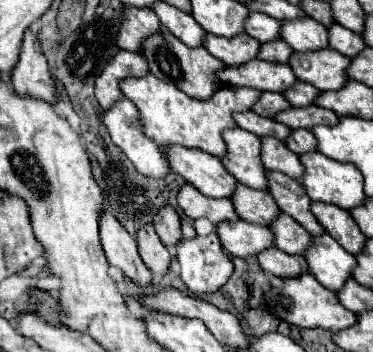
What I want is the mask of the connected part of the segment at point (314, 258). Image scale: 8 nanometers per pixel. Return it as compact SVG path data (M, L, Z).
M328 234L314 238L314 244L306 252L306 260L310 274L332 292L338 292L342 284L352 278L352 270L356 268L356 258L338 246Z

